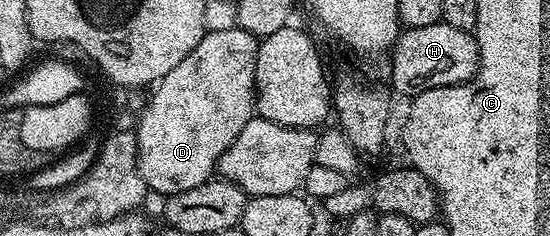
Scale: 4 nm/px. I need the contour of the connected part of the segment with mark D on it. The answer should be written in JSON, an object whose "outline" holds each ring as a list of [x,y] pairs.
{"outline":[[[235,27],[229,30],[219,30],[218,32],[206,31],[205,37],[199,42],[199,46],[195,50],[191,50],[191,54],[187,54],[187,58],[183,58],[183,62],[179,62],[179,66],[175,66],[175,70],[171,70],[171,74],[167,74],[158,80],[152,89],[153,97],[149,100],[149,105],[145,109],[140,110],[139,119],[136,121],[135,135],[137,137],[137,169],[143,178],[146,189],[150,193],[158,192],[161,198],[168,198],[179,194],[183,190],[195,190],[195,186],[206,184],[207,181],[217,172],[217,163],[219,158],[231,146],[231,142],[235,142],[235,138],[239,138],[239,130],[243,130],[243,126],[247,126],[249,120],[255,116],[255,62],[257,61],[257,45],[258,37],[251,35],[247,30]]]}

